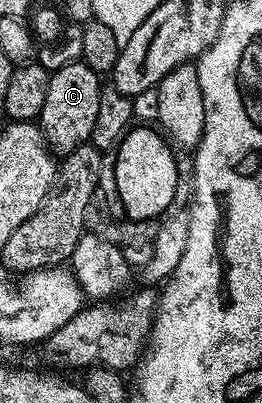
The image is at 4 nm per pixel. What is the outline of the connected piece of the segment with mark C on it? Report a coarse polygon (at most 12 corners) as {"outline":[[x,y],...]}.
{"outline":[[84,60],[49,77],[38,126],[69,152],[91,139],[101,75]]}

